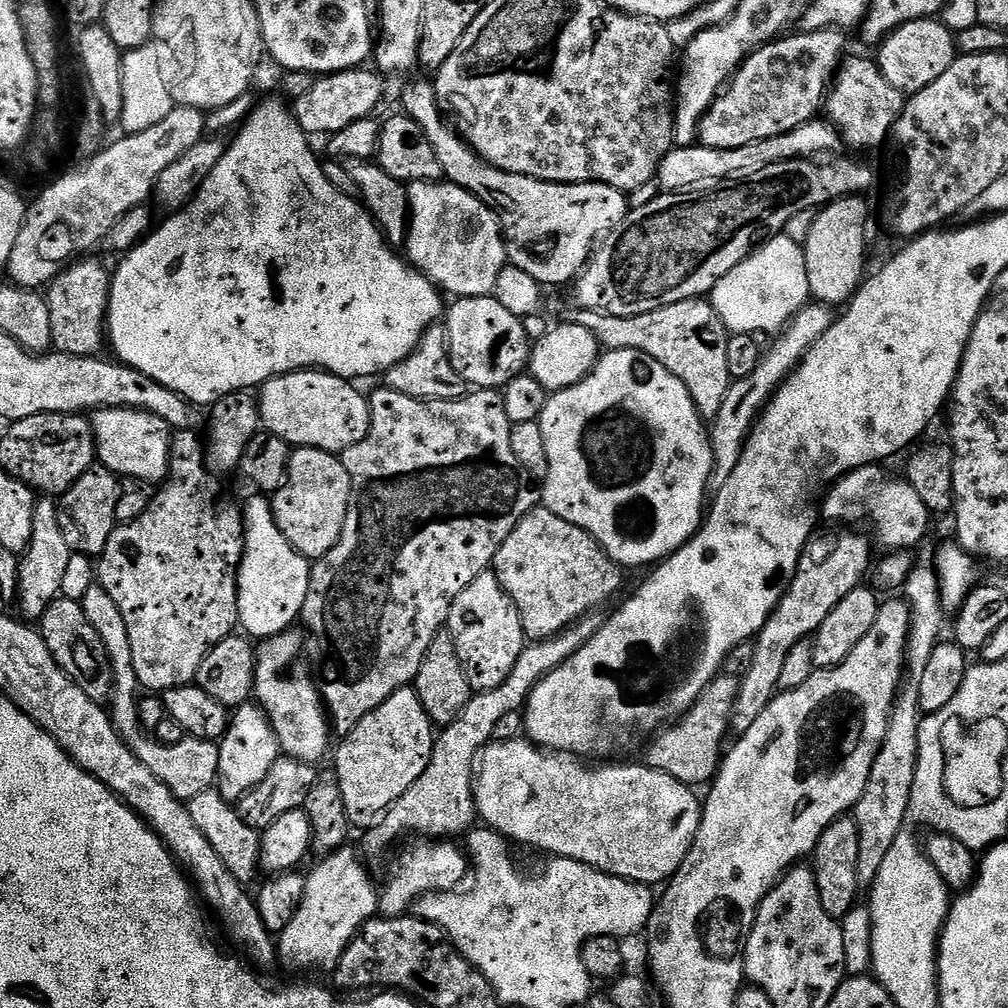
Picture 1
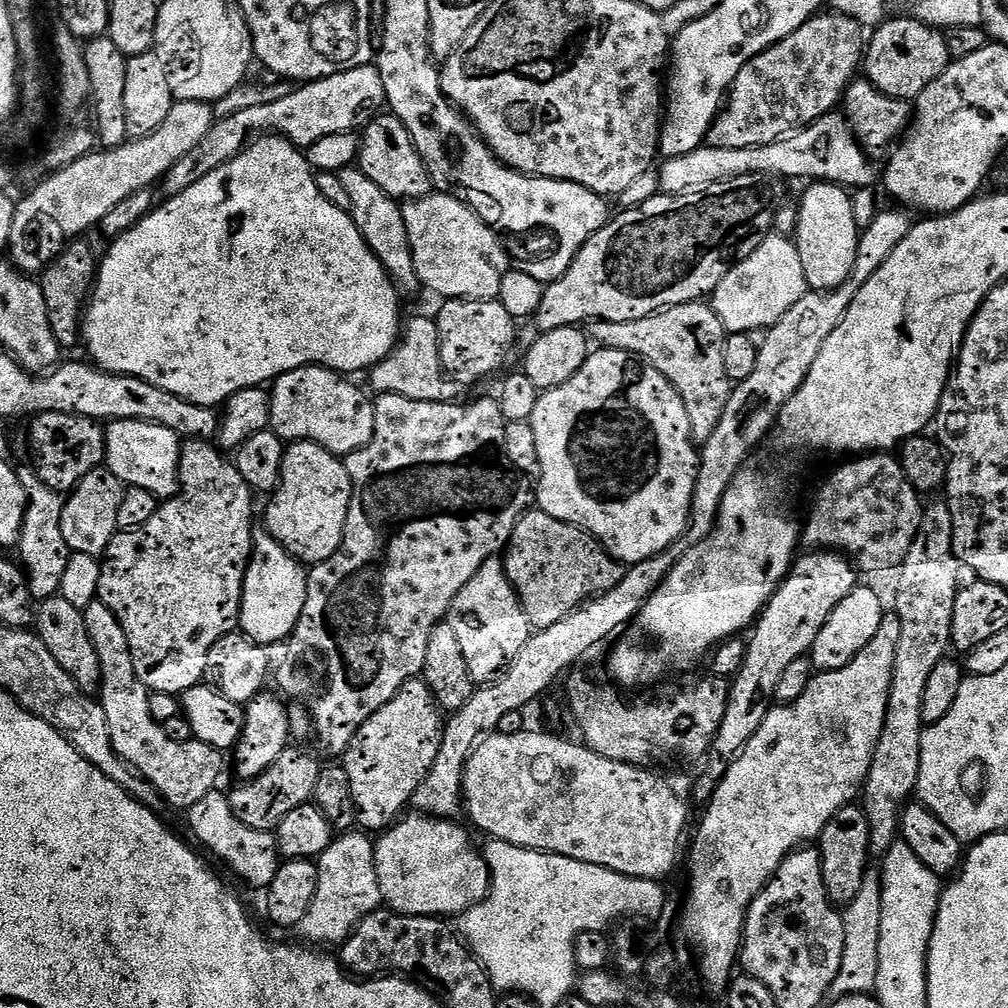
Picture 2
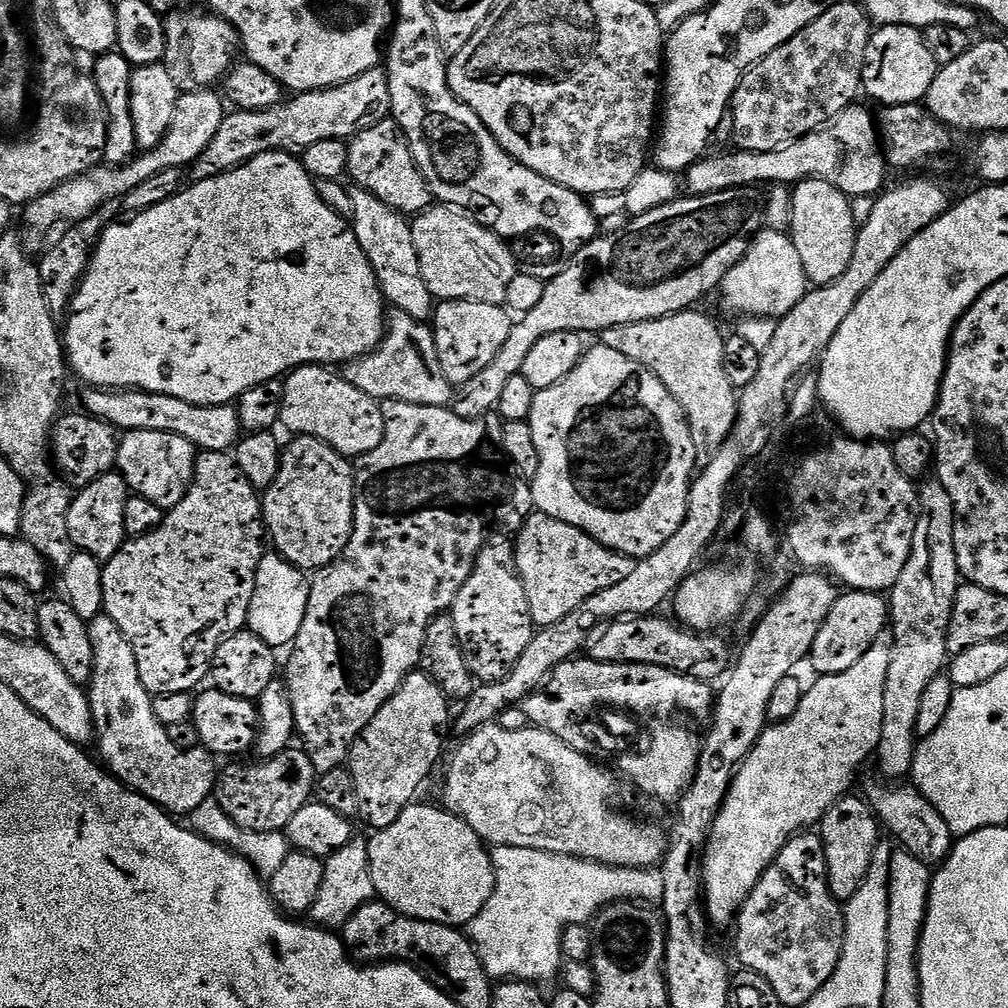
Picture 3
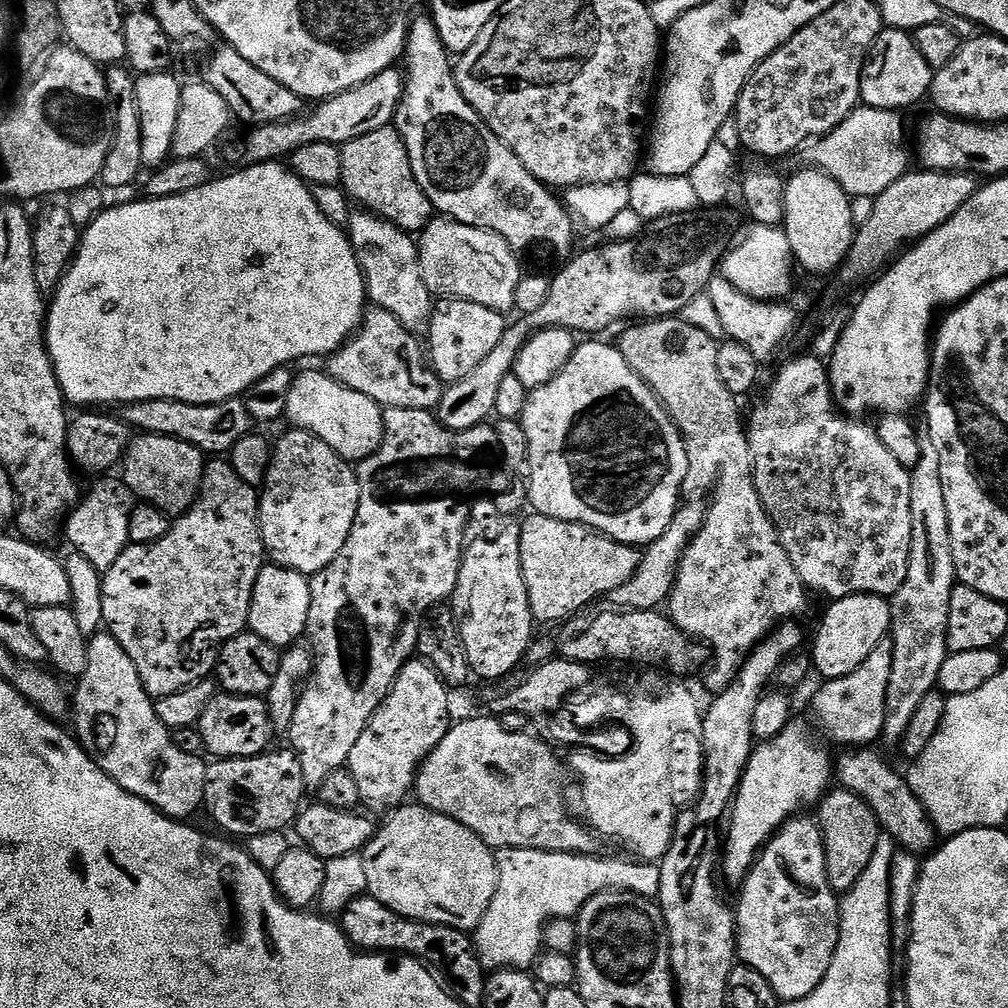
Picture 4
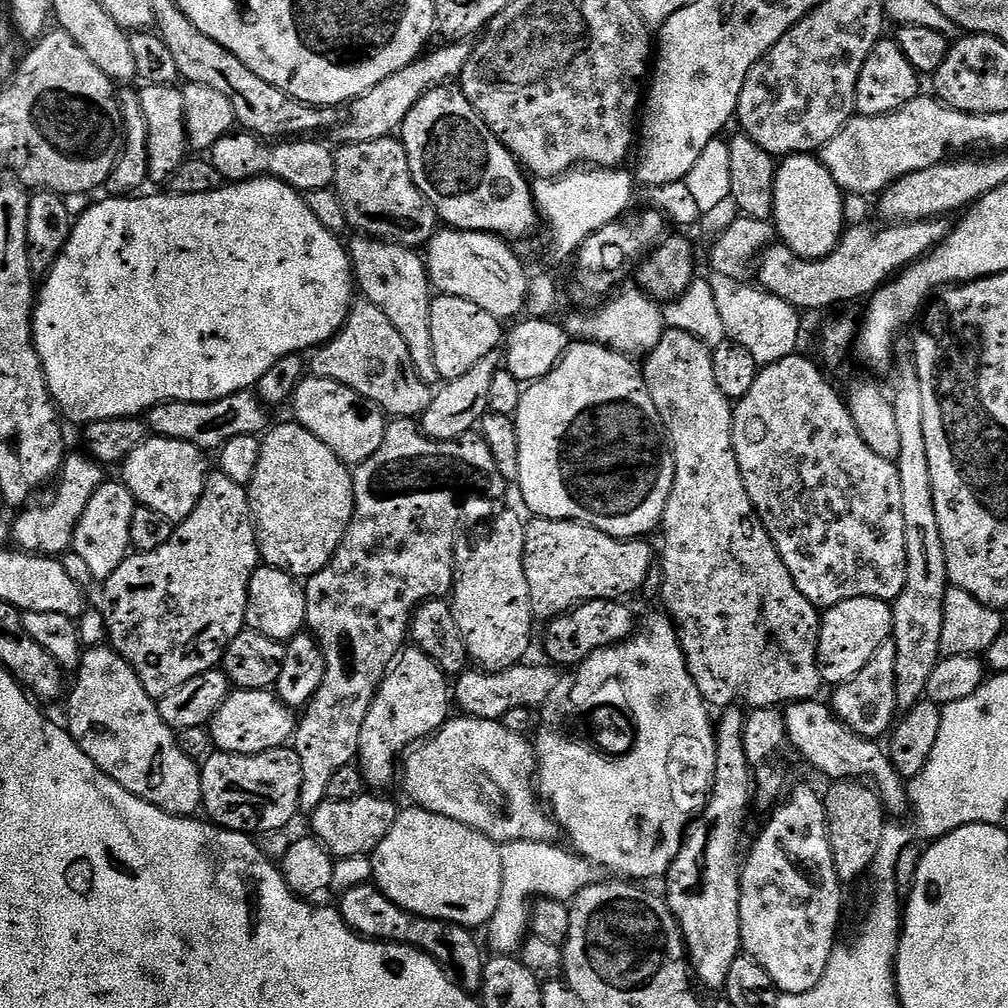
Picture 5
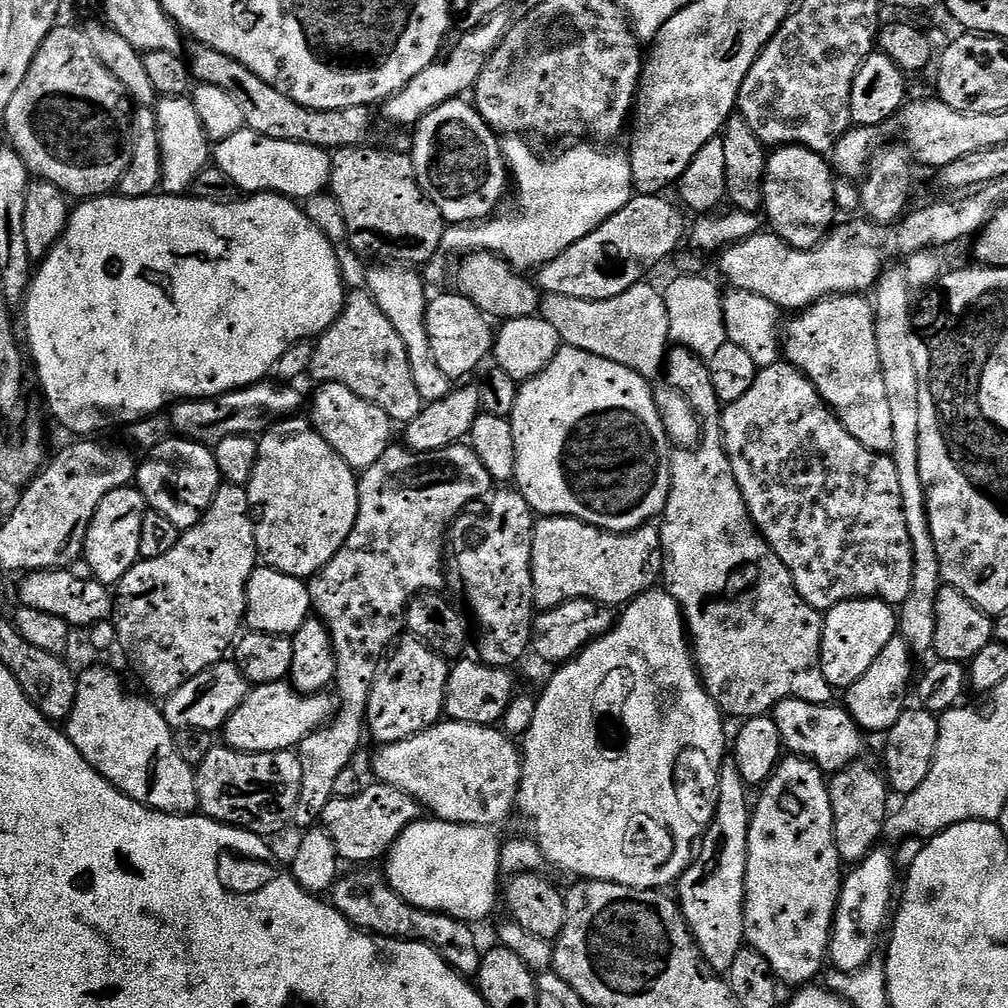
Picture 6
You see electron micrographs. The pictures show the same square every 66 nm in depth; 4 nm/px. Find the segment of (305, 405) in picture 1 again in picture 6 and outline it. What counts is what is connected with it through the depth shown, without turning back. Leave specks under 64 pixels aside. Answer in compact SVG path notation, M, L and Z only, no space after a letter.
M320 384L317 392L310 396L312 416L310 423L328 445L336 451L354 470L363 470L374 466L382 454L393 443L392 428L394 421L374 402L366 402L366 398L358 398L354 390L346 390L341 384Z

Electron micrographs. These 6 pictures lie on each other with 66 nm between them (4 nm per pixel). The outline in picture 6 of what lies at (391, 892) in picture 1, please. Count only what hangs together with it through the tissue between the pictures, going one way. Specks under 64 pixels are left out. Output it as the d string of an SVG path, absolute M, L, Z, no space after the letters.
M418 818L388 849L382 871L388 877L388 885L396 891L410 906L421 908L427 912L441 912L459 920L477 922L484 920L492 912L496 904L496 887L502 877L500 863L501 837L495 836L492 828L483 828L477 824L455 824L435 818Z

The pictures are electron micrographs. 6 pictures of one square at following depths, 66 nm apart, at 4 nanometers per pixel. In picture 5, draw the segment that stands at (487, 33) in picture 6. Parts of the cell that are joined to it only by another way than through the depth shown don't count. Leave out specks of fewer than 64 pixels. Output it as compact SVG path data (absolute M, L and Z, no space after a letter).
M448 42L443 46L445 48L440 48L437 52L429 51L410 66L398 70L398 74L390 74L390 78L386 78L386 82L378 82L378 86L374 86L374 90L351 101L352 117L349 120L347 117L335 129L334 135L337 136L337 141L346 144L370 142L399 133L406 114L416 105L418 98L422 98L431 88L439 88L455 81L463 72L466 62L472 57L473 45L471 43Z

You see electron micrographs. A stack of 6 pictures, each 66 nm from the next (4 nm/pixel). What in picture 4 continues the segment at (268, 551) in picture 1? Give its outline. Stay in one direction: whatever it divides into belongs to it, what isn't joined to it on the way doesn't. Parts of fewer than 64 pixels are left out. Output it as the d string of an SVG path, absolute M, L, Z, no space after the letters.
M266 566L258 574L258 582L254 582L248 628L258 638L270 642L278 650L293 647L296 640L305 635L310 614L310 580L300 572L292 572L288 568Z

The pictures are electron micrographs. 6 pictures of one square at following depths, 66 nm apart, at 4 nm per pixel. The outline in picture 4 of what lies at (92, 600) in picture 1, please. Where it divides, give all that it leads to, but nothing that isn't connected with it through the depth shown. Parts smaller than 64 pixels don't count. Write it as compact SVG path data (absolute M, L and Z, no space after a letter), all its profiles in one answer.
M100 630L89 639L86 670L78 677L77 684L80 685L76 688L76 696L74 692L74 735L98 767L110 778L114 778L122 790L142 798L174 820L183 821L192 818L188 816L194 815L196 811L199 813L204 803L208 764L200 756L182 754L182 750L174 746L172 732L158 718L153 697L144 689L138 666L130 662L130 654L122 650L120 643L107 630Z

